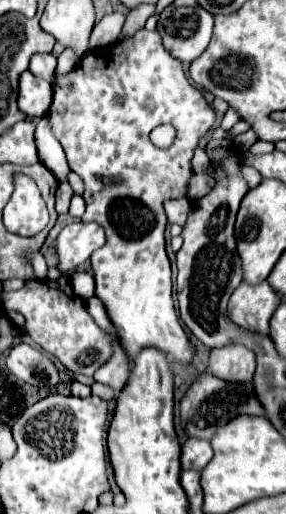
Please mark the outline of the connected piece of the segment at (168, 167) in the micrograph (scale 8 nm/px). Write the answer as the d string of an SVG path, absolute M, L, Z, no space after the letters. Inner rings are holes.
M139 30L133 38L125 42L117 42L113 46L89 52L87 56L83 56L81 64L73 72L61 78L53 78L53 92L53 104L47 114L53 134L57 136L67 154L69 168L85 182L83 198L87 210L81 220L97 222L107 234L105 246L95 250L91 256L93 276L97 284L95 296L103 302L117 330L117 338L131 362L139 354L139 350L151 346L163 352L171 362L187 366L195 356L195 346L189 342L189 336L181 326L173 302L171 264L165 252L163 238L167 226L163 202L187 194L193 150L199 144L199 138L211 130L215 122L215 112L205 102L203 94L185 76L181 62L175 60L163 48L159 32L147 30ZM115 96L121 96L123 104L115 104ZM159 124L171 124L177 130L175 142L169 150L161 150L149 140L149 132ZM109 176L121 178L121 184L105 186L101 178Z

